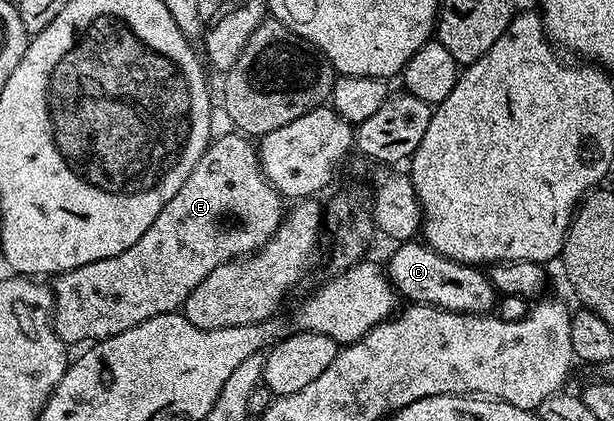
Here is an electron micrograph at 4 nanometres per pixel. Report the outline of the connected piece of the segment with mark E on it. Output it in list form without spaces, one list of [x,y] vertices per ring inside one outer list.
[[[228,132],[223,134],[222,137],[214,136],[210,140],[209,146],[205,148],[199,159],[199,163],[195,163],[191,175],[187,175],[183,187],[179,187],[179,191],[166,203],[163,211],[159,211],[155,223],[151,223],[151,227],[147,227],[147,231],[143,231],[143,235],[139,235],[139,239],[134,245],[127,247],[127,251],[123,251],[119,255],[111,255],[107,259],[99,259],[95,263],[87,263],[83,267],[68,269],[67,272],[56,274],[52,278],[53,312],[51,320],[53,330],[59,335],[59,339],[65,342],[66,346],[74,347],[73,345],[79,344],[80,341],[96,343],[108,337],[119,335],[152,317],[158,317],[164,313],[178,312],[184,306],[185,300],[191,295],[191,291],[195,291],[195,287],[199,287],[199,283],[203,283],[203,279],[207,279],[207,275],[211,275],[211,271],[215,271],[215,267],[219,267],[228,261],[244,259],[262,249],[273,238],[275,231],[281,226],[283,198],[280,193],[277,193],[275,187],[265,177],[265,173],[261,169],[261,163],[257,160],[257,145],[248,136],[242,135],[240,132]]]

